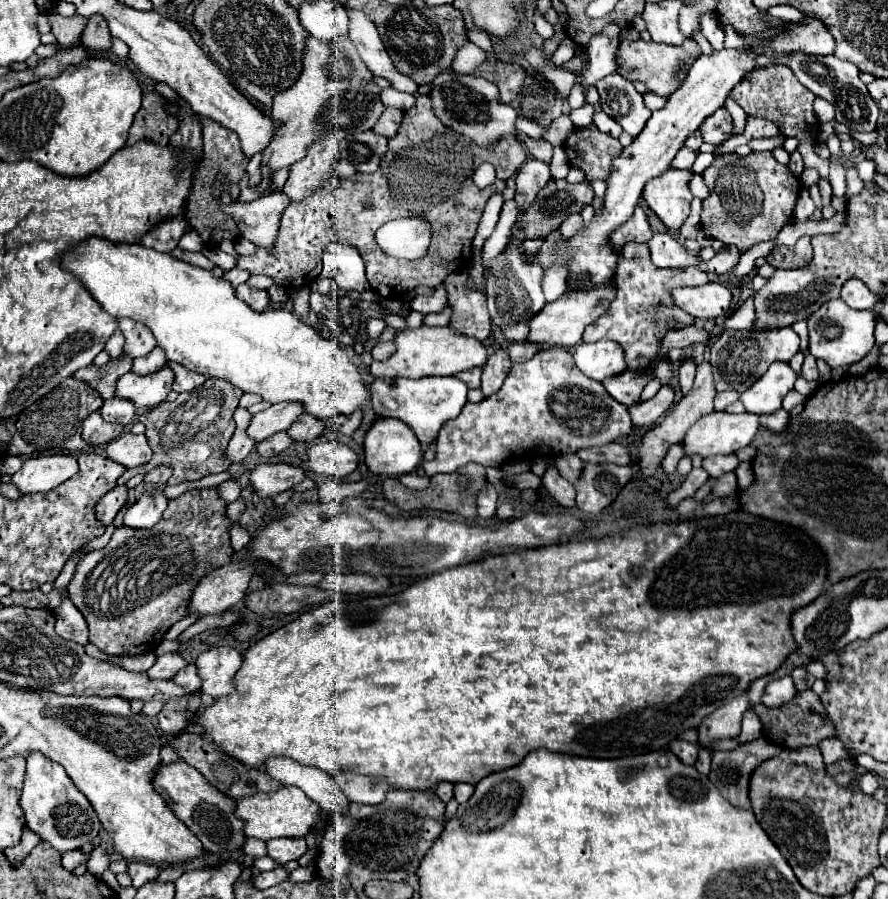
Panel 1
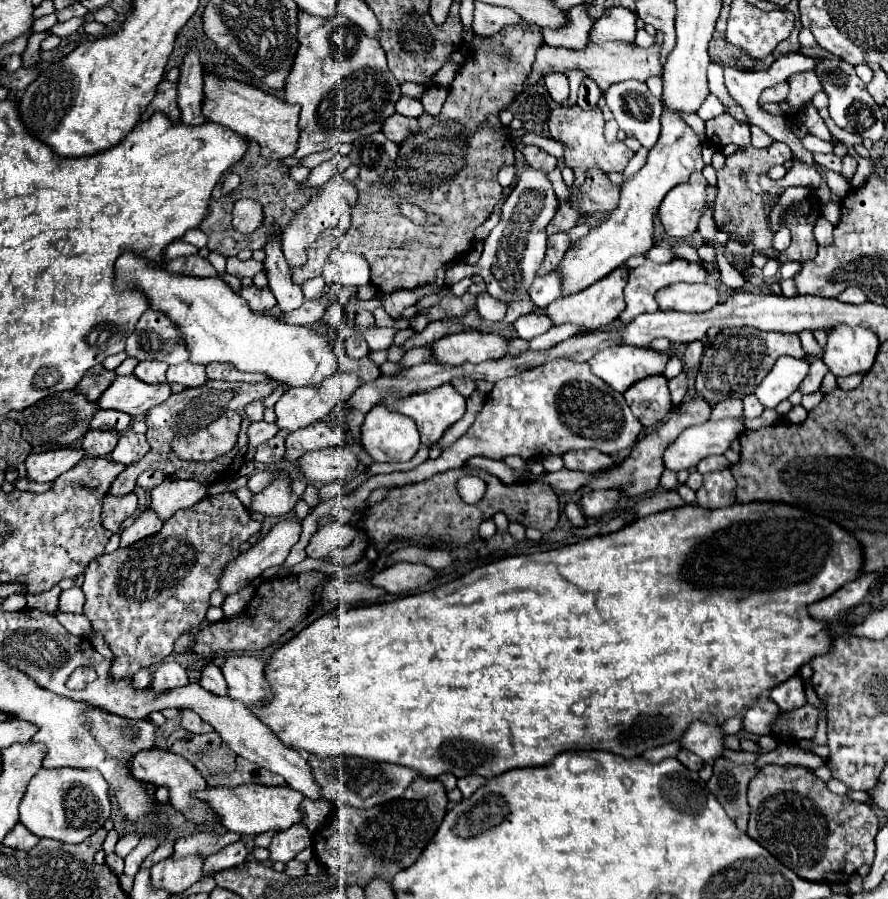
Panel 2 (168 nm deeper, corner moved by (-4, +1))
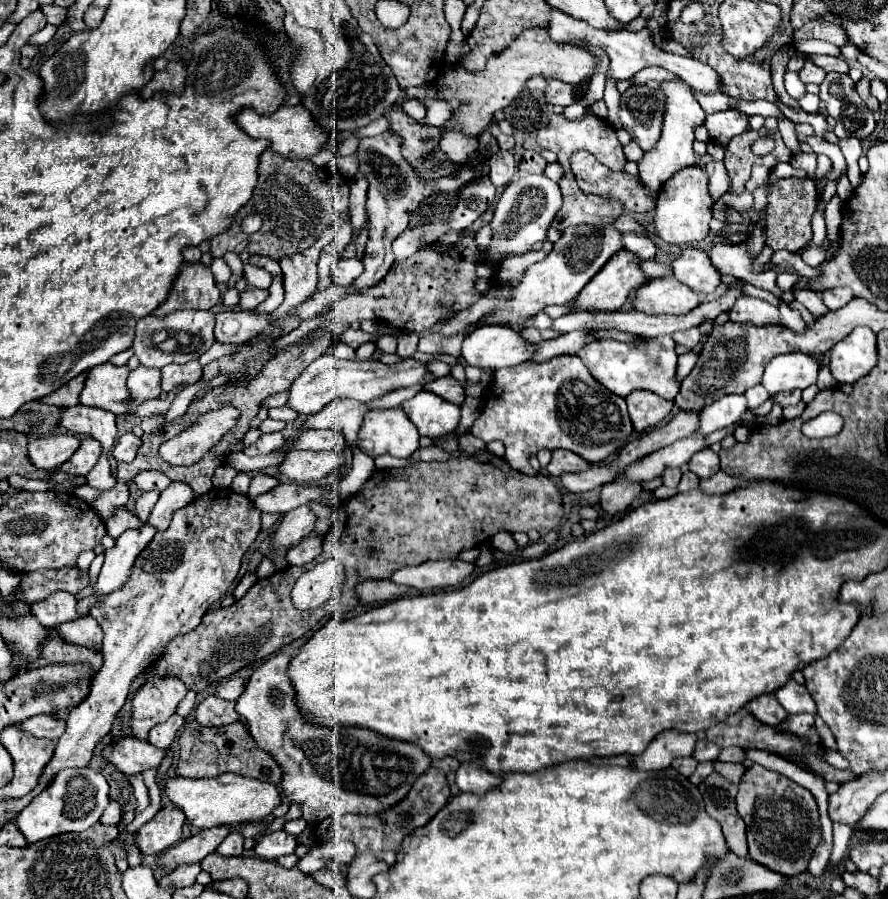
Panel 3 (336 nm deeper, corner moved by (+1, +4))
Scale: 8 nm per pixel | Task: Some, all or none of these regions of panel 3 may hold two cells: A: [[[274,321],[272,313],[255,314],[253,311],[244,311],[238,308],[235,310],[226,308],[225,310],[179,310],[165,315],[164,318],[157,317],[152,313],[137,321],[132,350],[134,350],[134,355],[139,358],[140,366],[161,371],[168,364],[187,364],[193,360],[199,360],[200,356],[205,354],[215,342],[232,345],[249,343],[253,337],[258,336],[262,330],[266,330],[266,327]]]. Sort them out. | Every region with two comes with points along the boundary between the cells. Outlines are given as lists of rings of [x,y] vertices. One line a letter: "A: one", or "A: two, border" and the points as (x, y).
A: two, border (217, 310), (213, 328), (213, 336), (216, 341)

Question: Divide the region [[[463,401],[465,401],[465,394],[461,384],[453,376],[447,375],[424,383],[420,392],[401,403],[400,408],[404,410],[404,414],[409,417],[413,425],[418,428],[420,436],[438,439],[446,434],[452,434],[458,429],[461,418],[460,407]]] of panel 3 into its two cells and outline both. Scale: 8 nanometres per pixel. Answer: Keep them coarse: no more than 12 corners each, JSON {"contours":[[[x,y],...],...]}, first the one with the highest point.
{"contours":[[[453,376],[433,379],[422,390],[461,407],[464,390]],[[421,389],[400,408],[420,436],[459,427],[460,407]]]}

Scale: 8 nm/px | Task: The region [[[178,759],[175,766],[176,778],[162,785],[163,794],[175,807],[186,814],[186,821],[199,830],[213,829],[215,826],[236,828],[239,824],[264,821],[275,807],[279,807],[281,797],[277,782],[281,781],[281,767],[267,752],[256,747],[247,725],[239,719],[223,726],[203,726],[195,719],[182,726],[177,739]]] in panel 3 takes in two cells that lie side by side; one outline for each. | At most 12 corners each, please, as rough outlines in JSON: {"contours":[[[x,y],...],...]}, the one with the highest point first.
{"contours":[[[239,719],[177,739],[177,776],[277,784],[281,767]],[[232,773],[164,782],[199,830],[261,822],[275,784]]]}

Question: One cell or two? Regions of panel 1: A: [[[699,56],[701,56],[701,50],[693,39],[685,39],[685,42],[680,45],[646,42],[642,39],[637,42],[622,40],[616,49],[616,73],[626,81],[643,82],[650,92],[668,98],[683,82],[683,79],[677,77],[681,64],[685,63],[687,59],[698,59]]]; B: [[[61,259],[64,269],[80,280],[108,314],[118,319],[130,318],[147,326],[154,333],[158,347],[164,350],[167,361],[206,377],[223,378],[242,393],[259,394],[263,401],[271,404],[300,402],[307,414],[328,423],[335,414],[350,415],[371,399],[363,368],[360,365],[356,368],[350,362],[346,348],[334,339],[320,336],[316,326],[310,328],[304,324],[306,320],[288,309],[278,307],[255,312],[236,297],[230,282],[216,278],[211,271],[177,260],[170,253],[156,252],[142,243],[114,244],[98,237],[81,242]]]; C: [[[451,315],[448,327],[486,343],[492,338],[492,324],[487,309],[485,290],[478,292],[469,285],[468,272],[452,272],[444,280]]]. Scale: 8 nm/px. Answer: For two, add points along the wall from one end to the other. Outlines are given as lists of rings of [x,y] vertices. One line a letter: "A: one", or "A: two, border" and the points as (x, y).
A: one
B: one
C: one

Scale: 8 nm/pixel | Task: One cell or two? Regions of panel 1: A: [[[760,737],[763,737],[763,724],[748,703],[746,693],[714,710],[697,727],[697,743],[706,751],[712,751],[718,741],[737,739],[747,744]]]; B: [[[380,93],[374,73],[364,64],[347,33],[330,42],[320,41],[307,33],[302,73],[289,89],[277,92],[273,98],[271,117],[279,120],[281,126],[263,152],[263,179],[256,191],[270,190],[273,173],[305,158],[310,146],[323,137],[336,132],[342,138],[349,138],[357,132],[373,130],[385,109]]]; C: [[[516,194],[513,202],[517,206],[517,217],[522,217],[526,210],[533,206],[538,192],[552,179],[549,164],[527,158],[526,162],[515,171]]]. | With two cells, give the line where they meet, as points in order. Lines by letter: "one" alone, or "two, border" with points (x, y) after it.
A: two, border (751, 707), (742, 715), (737, 739)
B: one
C: one

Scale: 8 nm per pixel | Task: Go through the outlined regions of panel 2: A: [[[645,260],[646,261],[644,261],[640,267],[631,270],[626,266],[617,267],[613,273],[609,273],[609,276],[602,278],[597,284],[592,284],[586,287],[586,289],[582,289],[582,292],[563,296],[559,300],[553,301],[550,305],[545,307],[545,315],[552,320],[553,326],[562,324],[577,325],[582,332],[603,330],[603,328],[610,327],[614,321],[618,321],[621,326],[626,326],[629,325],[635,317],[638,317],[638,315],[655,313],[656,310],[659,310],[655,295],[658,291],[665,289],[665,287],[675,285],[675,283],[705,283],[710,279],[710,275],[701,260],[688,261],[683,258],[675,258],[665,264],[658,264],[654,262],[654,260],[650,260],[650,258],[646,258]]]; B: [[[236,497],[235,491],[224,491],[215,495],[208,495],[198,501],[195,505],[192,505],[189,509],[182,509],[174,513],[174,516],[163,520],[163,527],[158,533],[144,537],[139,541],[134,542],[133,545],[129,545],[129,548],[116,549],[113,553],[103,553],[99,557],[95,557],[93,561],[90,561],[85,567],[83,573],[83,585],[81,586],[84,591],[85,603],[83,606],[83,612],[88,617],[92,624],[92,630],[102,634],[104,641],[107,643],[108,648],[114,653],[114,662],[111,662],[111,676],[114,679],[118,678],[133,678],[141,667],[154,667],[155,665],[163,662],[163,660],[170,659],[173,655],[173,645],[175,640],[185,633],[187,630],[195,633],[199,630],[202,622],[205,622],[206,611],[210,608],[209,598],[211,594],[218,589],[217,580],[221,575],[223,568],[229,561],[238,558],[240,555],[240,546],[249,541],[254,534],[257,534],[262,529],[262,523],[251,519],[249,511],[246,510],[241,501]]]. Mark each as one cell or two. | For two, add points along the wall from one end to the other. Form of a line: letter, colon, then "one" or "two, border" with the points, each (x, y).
A: two, border (629, 270), (628, 279), (623, 288), (624, 307), (615, 320)
B: one

